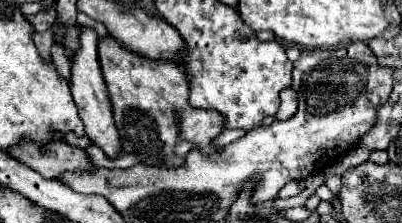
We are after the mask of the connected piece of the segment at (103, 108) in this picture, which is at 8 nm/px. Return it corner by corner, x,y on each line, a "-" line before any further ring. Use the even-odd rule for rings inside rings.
81,28
79,40
81,40
81,48
71,58
71,94
73,94
79,116
85,124
85,132
91,138
91,142
97,144
107,154
107,158
117,158
123,154
123,146
121,146
119,132
115,128
113,108
111,108
109,94
107,94
105,82
103,82
99,60
97,60
97,32
91,28

